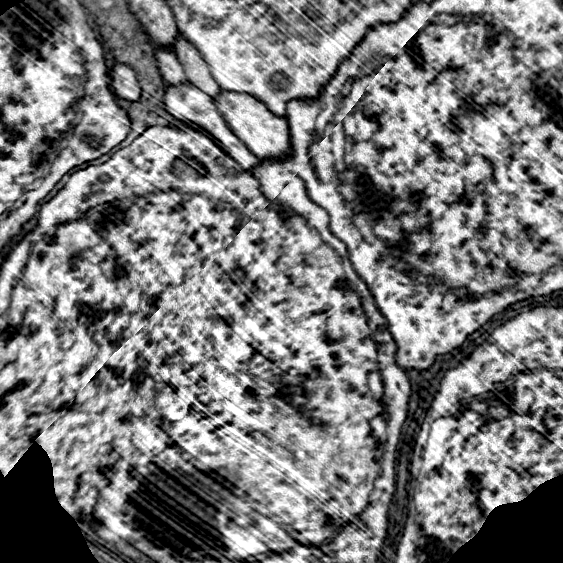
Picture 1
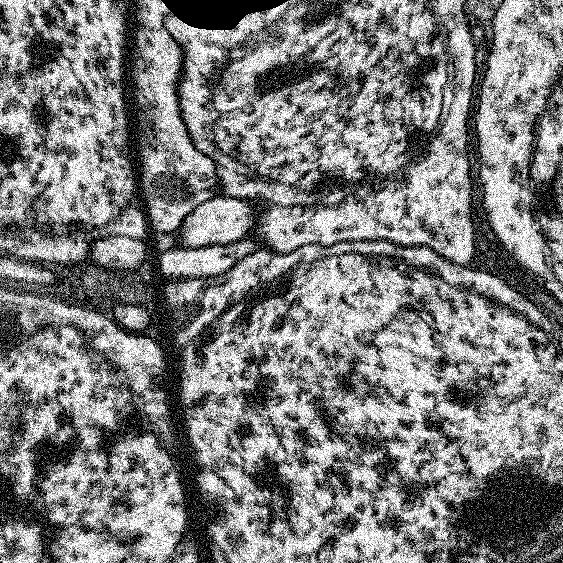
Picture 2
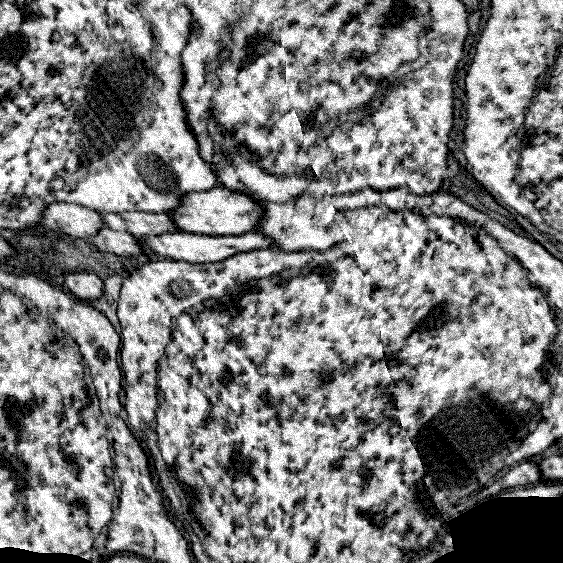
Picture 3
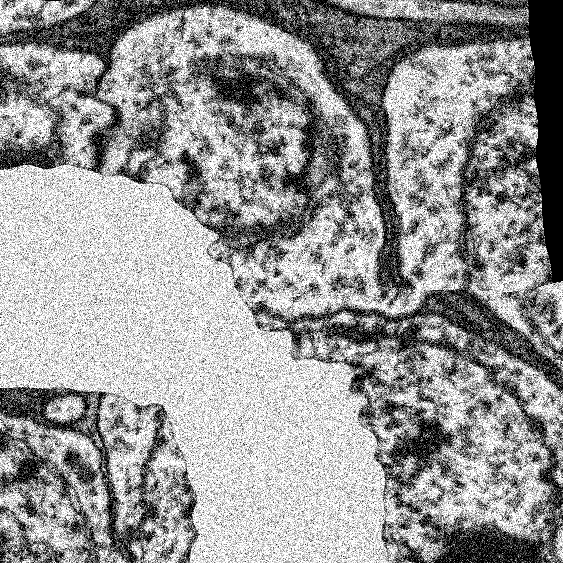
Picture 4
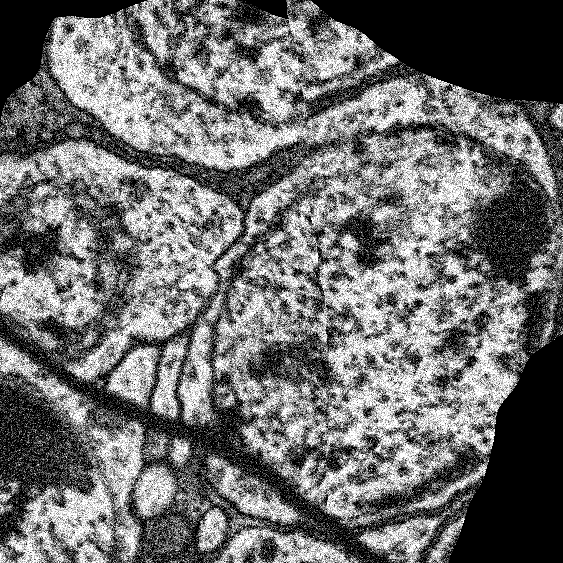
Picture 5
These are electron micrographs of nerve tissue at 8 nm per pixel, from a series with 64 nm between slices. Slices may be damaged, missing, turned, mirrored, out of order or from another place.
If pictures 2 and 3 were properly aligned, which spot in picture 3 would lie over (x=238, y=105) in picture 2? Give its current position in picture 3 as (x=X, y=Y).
(x=224, y=73)

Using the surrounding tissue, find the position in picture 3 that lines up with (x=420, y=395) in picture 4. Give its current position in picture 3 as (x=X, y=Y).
(x=436, y=272)

